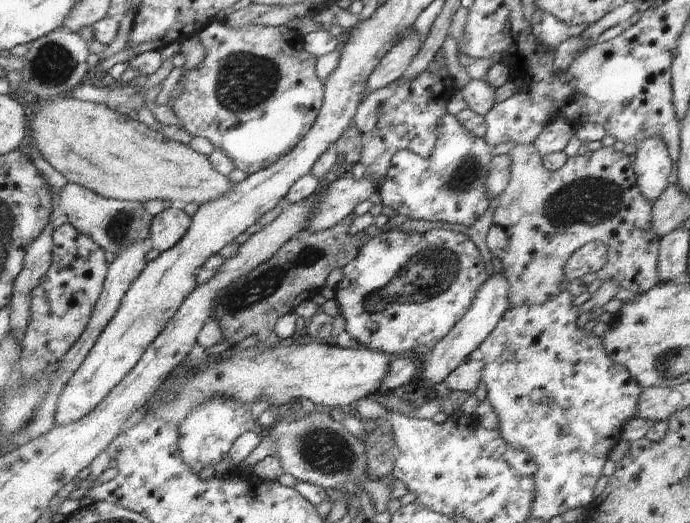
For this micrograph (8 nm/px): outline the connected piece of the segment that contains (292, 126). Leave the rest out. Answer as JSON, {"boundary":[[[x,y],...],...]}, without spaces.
{"boundary":[[[217,19],[207,26],[199,36],[201,43],[207,48],[207,58],[203,60],[203,64],[197,69],[187,71],[181,79],[182,92],[176,102],[173,104],[173,111],[183,120],[183,127],[194,138],[204,137],[211,140],[215,144],[215,149],[225,150],[237,169],[249,172],[249,175],[257,173],[261,170],[276,164],[283,156],[286,156],[291,150],[294,150],[309,132],[314,124],[318,121],[324,98],[326,96],[326,85],[319,78],[317,72],[318,58],[312,56],[305,48],[303,48],[302,37],[295,30],[289,30],[287,26],[281,27],[263,27],[260,25],[247,26],[240,30],[234,30],[224,25],[223,21]]]}

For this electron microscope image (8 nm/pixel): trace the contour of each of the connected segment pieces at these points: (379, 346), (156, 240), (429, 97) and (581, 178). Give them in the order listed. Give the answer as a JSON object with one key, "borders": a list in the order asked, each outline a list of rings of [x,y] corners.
{"borders":[[[[401,228],[382,229],[382,233],[362,246],[362,252],[343,269],[343,280],[335,291],[340,314],[345,318],[346,331],[361,346],[387,352],[389,355],[428,355],[467,315],[478,296],[479,288],[490,280],[485,260],[475,242],[457,228],[434,229],[425,234],[407,233]]],[[[173,205],[155,215],[147,232],[150,247],[159,253],[174,248],[190,232],[192,217],[180,206]]],[[[428,69],[421,72],[421,76],[415,80],[397,81],[377,92],[371,92],[371,96],[364,98],[353,121],[353,124],[361,130],[361,141],[363,142],[361,163],[366,167],[364,176],[371,178],[375,184],[381,186],[386,179],[387,172],[391,169],[391,160],[394,160],[399,150],[408,149],[425,158],[432,156],[437,144],[439,120],[448,114],[447,98],[443,98],[442,88],[440,79],[431,76]]],[[[535,144],[515,145],[507,153],[511,156],[511,179],[507,191],[499,197],[499,206],[493,216],[493,225],[487,234],[487,244],[494,257],[504,266],[504,276],[511,284],[510,307],[519,304],[545,304],[559,292],[569,290],[579,296],[589,292],[593,282],[569,282],[566,279],[566,265],[582,247],[589,243],[603,244],[608,249],[608,262],[603,278],[617,280],[624,290],[642,294],[658,284],[657,258],[659,238],[652,226],[653,204],[643,196],[639,188],[635,164],[623,151],[604,147],[582,156],[568,158],[567,164],[557,172],[544,168],[543,157]]]]}

